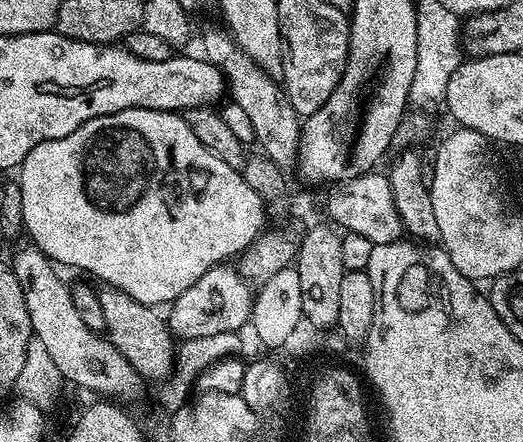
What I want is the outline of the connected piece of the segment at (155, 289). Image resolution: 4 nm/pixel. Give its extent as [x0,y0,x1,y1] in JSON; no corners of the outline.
[17,108,265,306]

